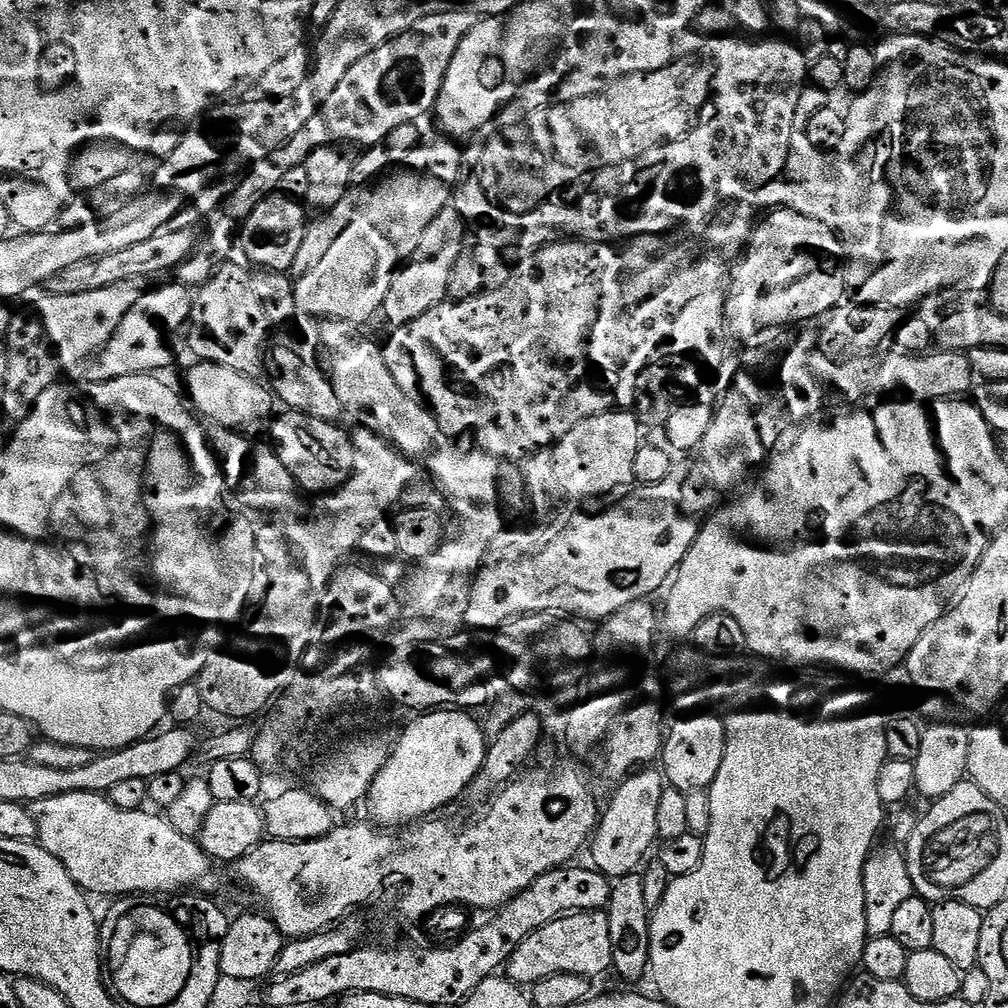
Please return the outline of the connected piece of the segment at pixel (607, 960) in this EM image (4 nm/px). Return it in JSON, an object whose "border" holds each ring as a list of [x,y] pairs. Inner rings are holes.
{"border":[[[607,911],[569,912],[556,920],[534,930],[514,950],[506,963],[508,979],[521,986],[531,986],[542,978],[554,974],[578,974],[597,978],[603,972],[611,973],[612,942],[610,940],[610,922]]]}

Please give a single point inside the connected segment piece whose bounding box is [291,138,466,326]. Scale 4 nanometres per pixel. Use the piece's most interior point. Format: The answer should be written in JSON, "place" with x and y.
{"place":[348,259]}

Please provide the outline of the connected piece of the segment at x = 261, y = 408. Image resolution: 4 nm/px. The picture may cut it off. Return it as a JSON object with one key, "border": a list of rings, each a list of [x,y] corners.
{"border":[[[196,362],[193,365],[188,372],[188,390],[193,400],[191,403],[198,412],[200,410],[204,415],[217,420],[217,425],[252,434],[255,428],[262,427],[264,423],[267,425],[273,419],[274,393],[267,383],[259,384],[261,381],[257,377],[230,370],[230,366],[207,362]]]}

